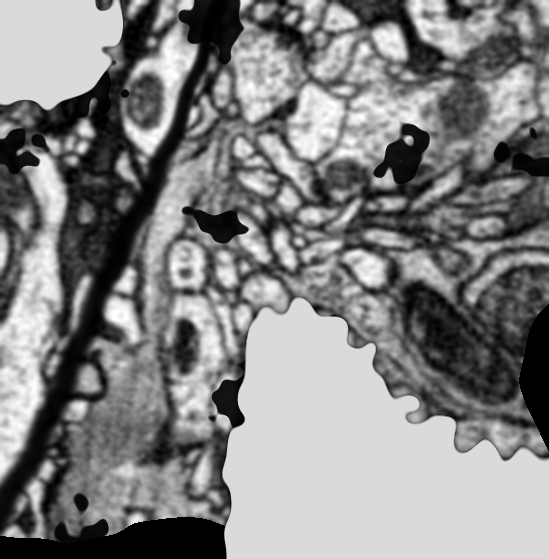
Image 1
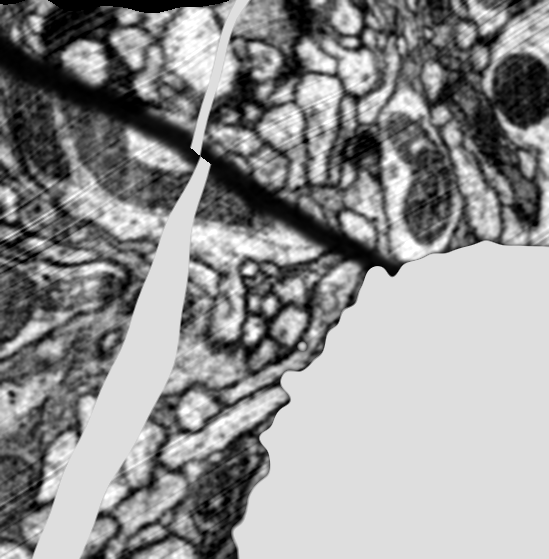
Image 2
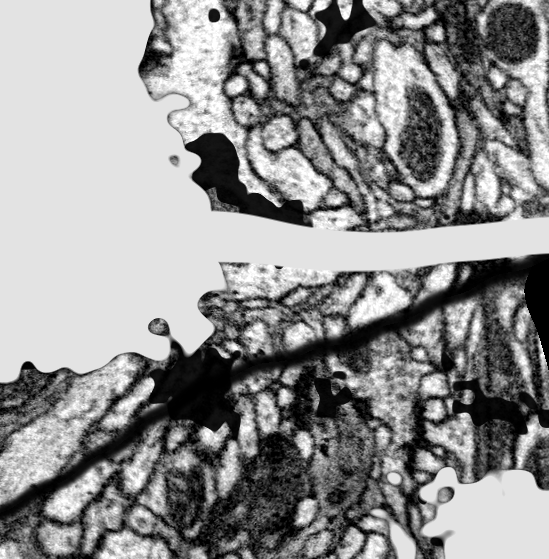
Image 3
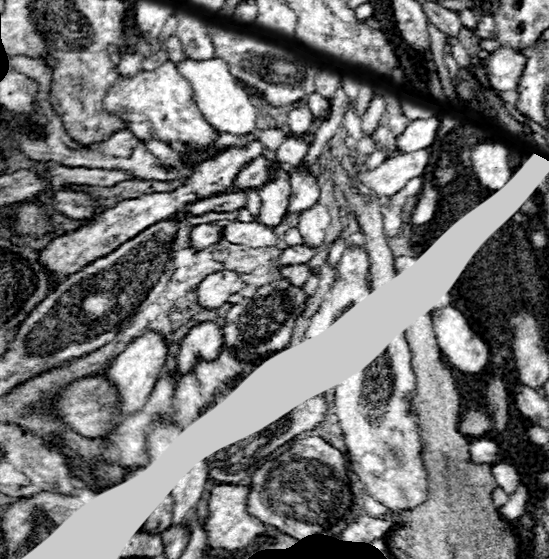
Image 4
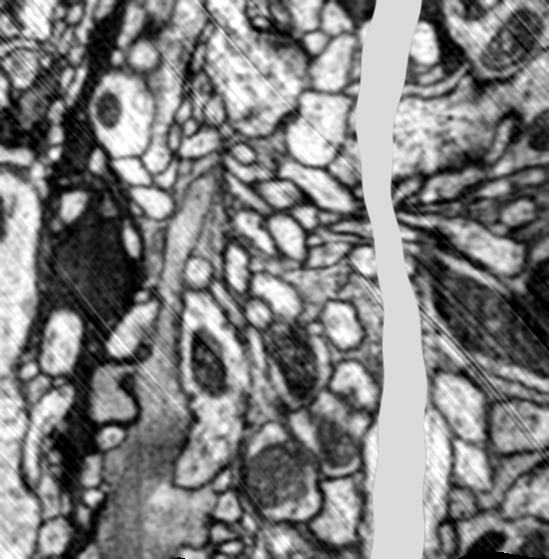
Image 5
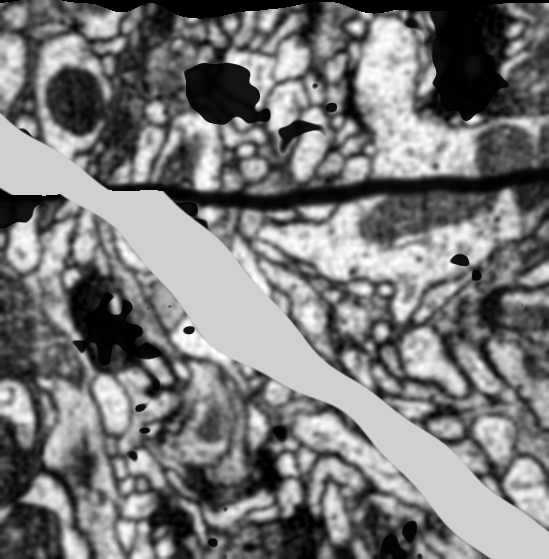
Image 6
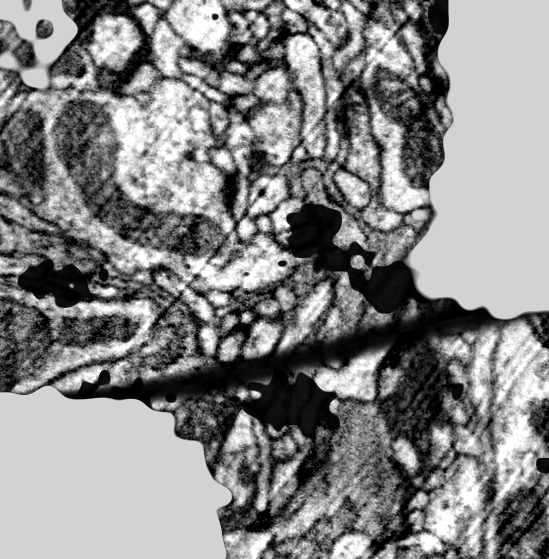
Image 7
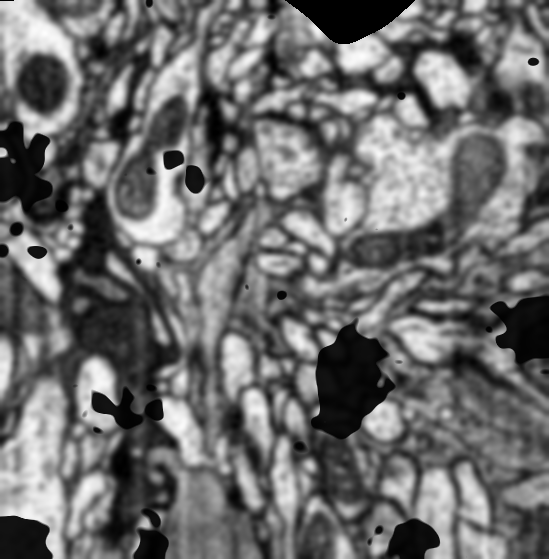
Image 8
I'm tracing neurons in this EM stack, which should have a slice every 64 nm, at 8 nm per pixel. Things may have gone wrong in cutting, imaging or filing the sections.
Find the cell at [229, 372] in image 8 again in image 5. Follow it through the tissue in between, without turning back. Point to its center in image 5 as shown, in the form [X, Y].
[198, 273]

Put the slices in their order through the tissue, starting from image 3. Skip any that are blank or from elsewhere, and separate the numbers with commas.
3, 6, 2, 7, 8, 1, 5, 4

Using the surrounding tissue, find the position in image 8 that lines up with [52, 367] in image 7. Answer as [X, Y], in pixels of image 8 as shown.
[515, 386]

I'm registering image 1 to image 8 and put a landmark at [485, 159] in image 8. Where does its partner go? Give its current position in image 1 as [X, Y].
[470, 102]

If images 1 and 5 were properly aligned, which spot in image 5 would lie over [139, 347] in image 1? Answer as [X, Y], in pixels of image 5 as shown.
[164, 366]

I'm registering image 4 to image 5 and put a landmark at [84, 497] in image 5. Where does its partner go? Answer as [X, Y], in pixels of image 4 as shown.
[517, 513]

